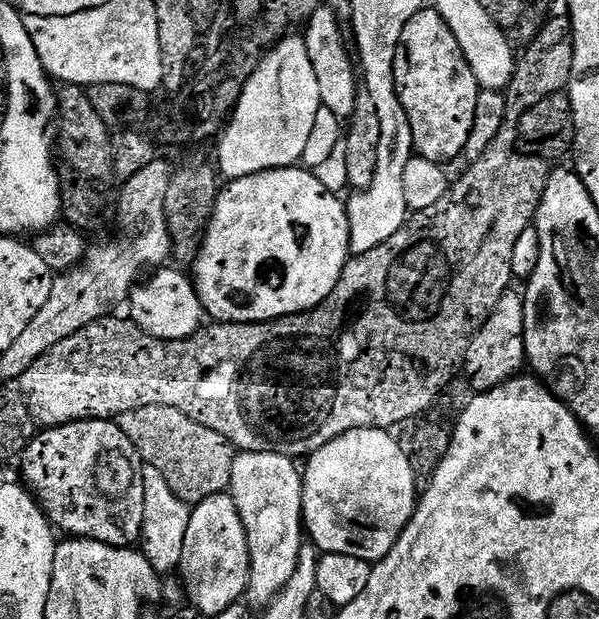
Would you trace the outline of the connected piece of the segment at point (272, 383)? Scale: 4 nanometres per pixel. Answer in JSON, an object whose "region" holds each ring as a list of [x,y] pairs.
{"region":[[[562,16],[562,18],[550,18],[546,22],[546,27],[535,36],[530,42],[530,47],[527,48],[523,54],[517,59],[517,64],[513,72],[513,77],[511,82],[507,86],[504,95],[507,102],[507,110],[505,114],[505,120],[503,122],[503,127],[500,128],[500,132],[497,133],[496,138],[488,144],[488,148],[484,149],[484,154],[478,159],[471,161],[466,167],[467,170],[463,172],[462,179],[458,183],[456,181],[449,187],[446,195],[440,196],[440,200],[436,200],[436,204],[433,204],[430,208],[424,208],[423,210],[413,211],[407,217],[406,223],[400,228],[400,232],[396,232],[396,236],[391,236],[388,240],[384,240],[384,244],[380,244],[380,248],[372,248],[372,252],[364,252],[363,254],[355,254],[349,259],[344,268],[344,272],[340,276],[340,280],[336,284],[336,288],[332,288],[332,292],[326,297],[323,302],[316,308],[311,310],[306,310],[302,314],[289,314],[283,318],[277,318],[271,322],[224,322],[221,324],[206,324],[203,325],[202,329],[195,332],[190,338],[185,338],[179,342],[165,342],[160,340],[156,336],[152,336],[148,332],[144,332],[138,327],[133,320],[127,320],[125,317],[118,318],[119,316],[111,316],[108,318],[101,318],[98,322],[93,322],[88,324],[88,328],[80,328],[80,332],[76,332],[72,336],[68,336],[64,340],[60,340],[60,344],[56,344],[56,348],[52,348],[44,356],[40,356],[40,360],[36,360],[28,372],[24,372],[20,379],[20,393],[22,399],[26,402],[26,407],[30,415],[34,417],[35,423],[39,427],[49,428],[51,426],[66,426],[70,422],[84,422],[92,418],[100,418],[103,420],[114,420],[117,419],[118,415],[126,412],[132,412],[133,409],[143,408],[144,405],[164,405],[169,408],[179,409],[180,412],[184,412],[186,416],[196,421],[198,424],[202,424],[205,428],[210,428],[215,432],[218,432],[221,436],[227,438],[231,445],[242,452],[272,452],[273,454],[283,454],[289,458],[295,460],[305,459],[307,456],[316,453],[320,448],[324,448],[324,444],[328,444],[332,440],[336,440],[340,436],[344,436],[349,432],[349,430],[390,430],[398,426],[401,422],[406,422],[409,418],[421,419],[422,413],[425,410],[430,410],[434,406],[434,401],[442,394],[442,389],[453,380],[454,377],[459,377],[460,371],[466,365],[466,357],[468,356],[468,348],[470,347],[470,342],[473,340],[476,331],[481,328],[484,323],[488,320],[488,316],[496,308],[496,304],[502,299],[502,295],[506,293],[507,290],[511,289],[512,279],[514,278],[514,273],[512,272],[512,252],[516,248],[516,240],[520,240],[520,232],[524,232],[529,226],[537,219],[538,216],[538,205],[540,200],[544,196],[544,188],[548,180],[550,179],[550,171],[552,169],[551,163],[545,158],[533,158],[531,154],[523,154],[518,145],[518,122],[522,118],[524,112],[528,108],[532,108],[533,105],[538,104],[540,100],[548,95],[559,94],[565,91],[570,85],[570,73],[572,72],[572,52],[574,51],[574,35],[570,32],[570,20],[569,17]]]}

